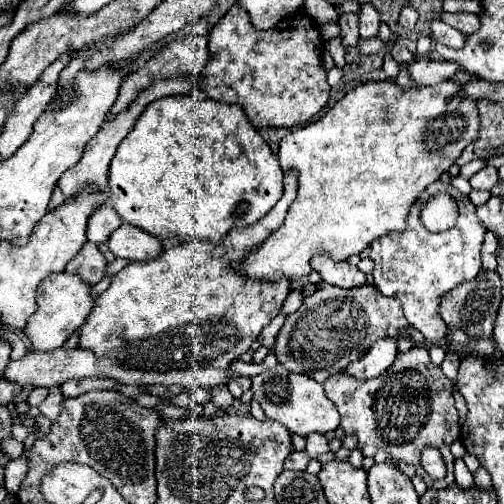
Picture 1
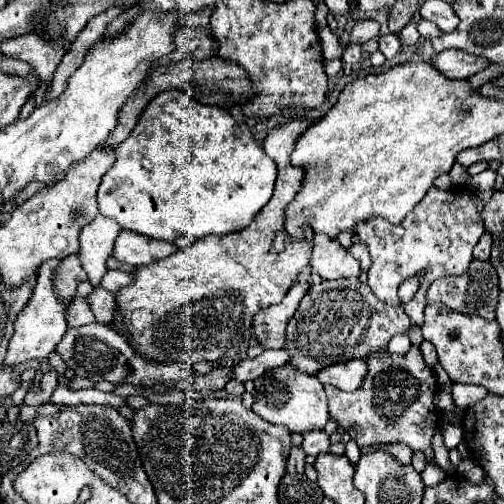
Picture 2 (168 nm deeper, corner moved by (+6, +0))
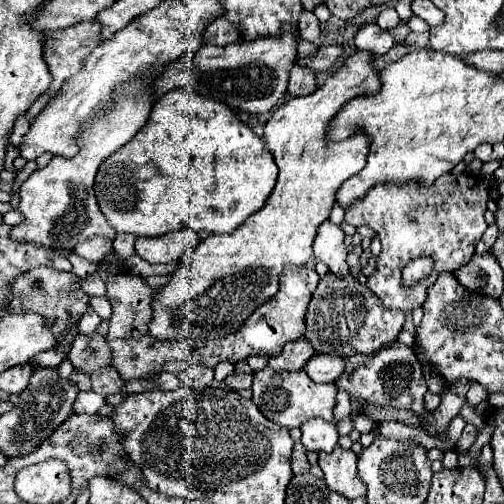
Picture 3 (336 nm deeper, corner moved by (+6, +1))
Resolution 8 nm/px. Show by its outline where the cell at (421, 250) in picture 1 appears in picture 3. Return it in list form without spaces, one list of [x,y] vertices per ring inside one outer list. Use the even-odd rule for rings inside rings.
[[[444,174],[426,190],[414,190],[414,186],[374,186],[366,198],[360,198],[360,202],[346,210],[344,218],[356,228],[372,228],[382,242],[378,270],[368,278],[368,288],[390,308],[402,312],[422,308],[426,290],[442,272],[456,272],[470,262],[474,246],[486,230],[486,202],[488,186],[482,178],[472,174]],[[418,256],[432,256],[434,272],[416,286],[404,288],[400,284],[400,272],[410,260]]]

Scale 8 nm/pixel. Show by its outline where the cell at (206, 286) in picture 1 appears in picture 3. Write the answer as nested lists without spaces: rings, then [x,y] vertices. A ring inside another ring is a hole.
[[[356,52],[346,60],[346,66],[332,74],[314,94],[292,98],[274,110],[272,118],[264,126],[266,146],[270,148],[280,170],[272,194],[268,196],[262,210],[258,210],[242,226],[238,226],[236,234],[212,234],[208,238],[202,238],[196,248],[180,258],[180,266],[168,276],[166,284],[156,288],[156,294],[152,296],[152,320],[148,324],[148,332],[154,340],[216,340],[234,334],[258,306],[278,294],[278,278],[284,266],[304,266],[312,258],[312,240],[318,232],[318,226],[330,216],[336,190],[366,164],[370,146],[370,138],[366,138],[366,134],[356,132],[348,140],[330,142],[326,138],[326,130],[330,118],[342,108],[342,104],[356,96],[378,90],[378,72],[370,66],[370,62],[370,54]]]

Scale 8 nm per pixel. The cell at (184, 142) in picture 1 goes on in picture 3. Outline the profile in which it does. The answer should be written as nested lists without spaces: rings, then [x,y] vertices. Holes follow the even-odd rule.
[[[174,88],[154,102],[146,126],[106,162],[96,174],[96,198],[116,232],[134,236],[164,236],[190,226],[206,234],[232,234],[248,216],[262,208],[278,176],[278,166],[266,144],[222,102],[194,98],[194,92]]]

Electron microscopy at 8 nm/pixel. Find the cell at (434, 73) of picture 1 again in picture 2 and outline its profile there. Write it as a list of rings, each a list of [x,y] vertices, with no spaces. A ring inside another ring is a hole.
[[[442,51],[434,55],[432,65],[450,79],[468,79],[490,63],[486,63],[486,59],[478,59],[478,55],[466,55],[466,51]]]

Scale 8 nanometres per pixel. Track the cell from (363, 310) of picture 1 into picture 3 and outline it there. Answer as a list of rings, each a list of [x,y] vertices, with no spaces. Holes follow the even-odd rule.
[[[328,272],[324,278],[320,278],[318,288],[312,294],[304,322],[304,338],[312,344],[314,354],[348,358],[356,352],[374,354],[386,344],[392,344],[402,332],[404,312],[384,306],[368,286],[358,282],[358,278],[338,278]]]

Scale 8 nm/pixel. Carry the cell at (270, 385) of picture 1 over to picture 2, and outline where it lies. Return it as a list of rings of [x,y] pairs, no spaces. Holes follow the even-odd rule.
[[[278,367],[274,371],[266,371],[262,377],[254,381],[254,405],[252,411],[266,419],[268,423],[282,423],[290,431],[306,433],[310,429],[324,429],[328,415],[328,403],[324,385],[316,379],[316,375],[308,375],[298,371],[296,367]]]

